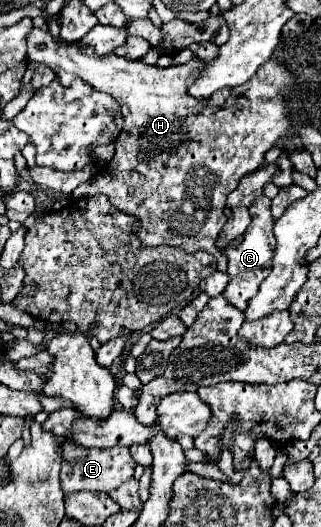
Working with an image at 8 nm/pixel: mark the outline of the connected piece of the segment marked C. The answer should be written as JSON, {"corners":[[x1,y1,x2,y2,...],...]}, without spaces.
{"corners":[[261,195,257,197,251,205,249,205,249,215,251,215,251,225,247,227,247,231,243,233,243,237,237,237,235,241,231,241,231,245,227,245,227,257,229,257,229,285,223,291,223,297,239,307,241,311,247,309,247,301,257,293,259,283,269,275,271,271,271,259,273,259,273,251,275,251,275,237,273,237,273,217,271,217,271,199]]}

